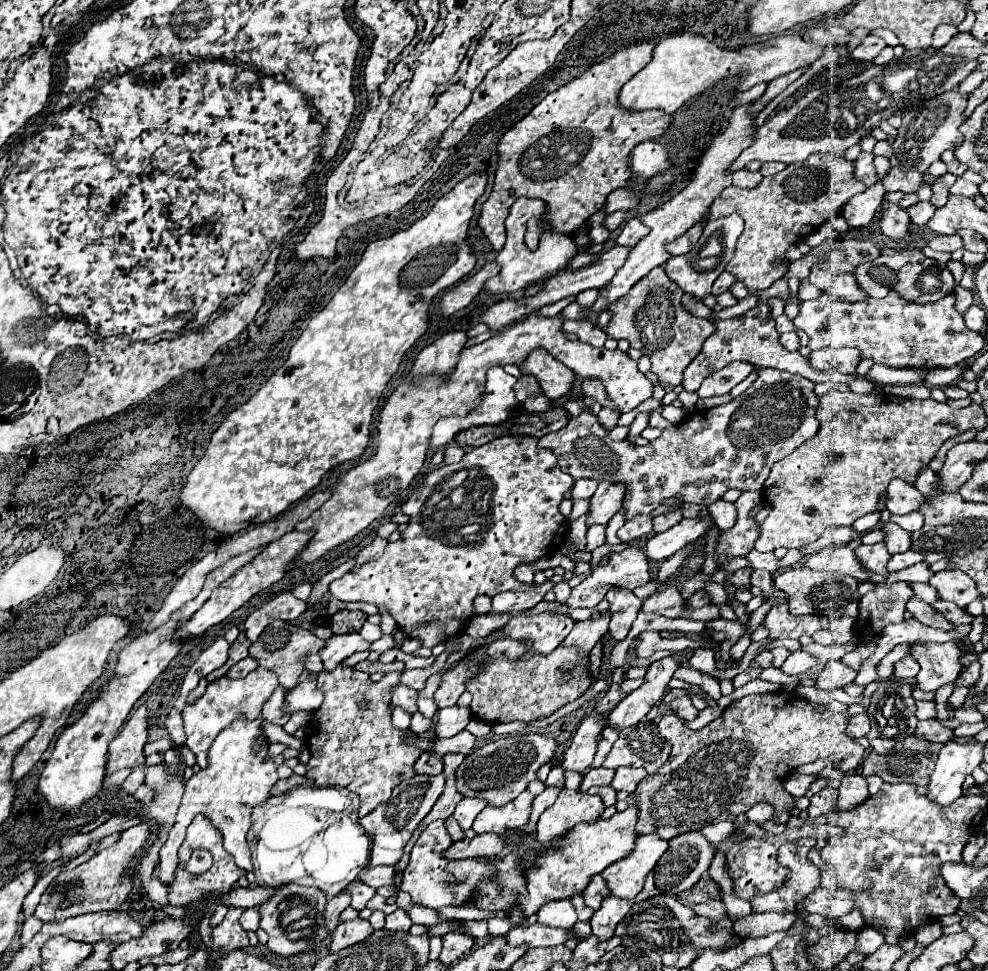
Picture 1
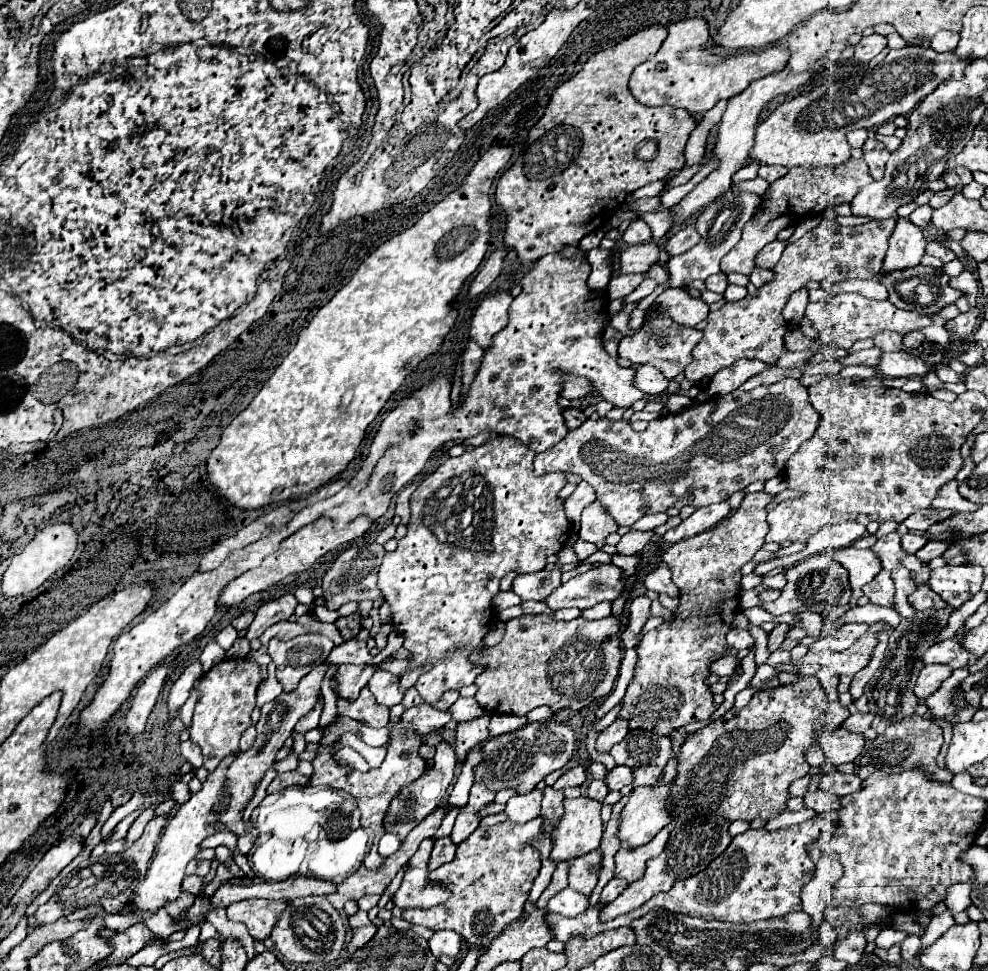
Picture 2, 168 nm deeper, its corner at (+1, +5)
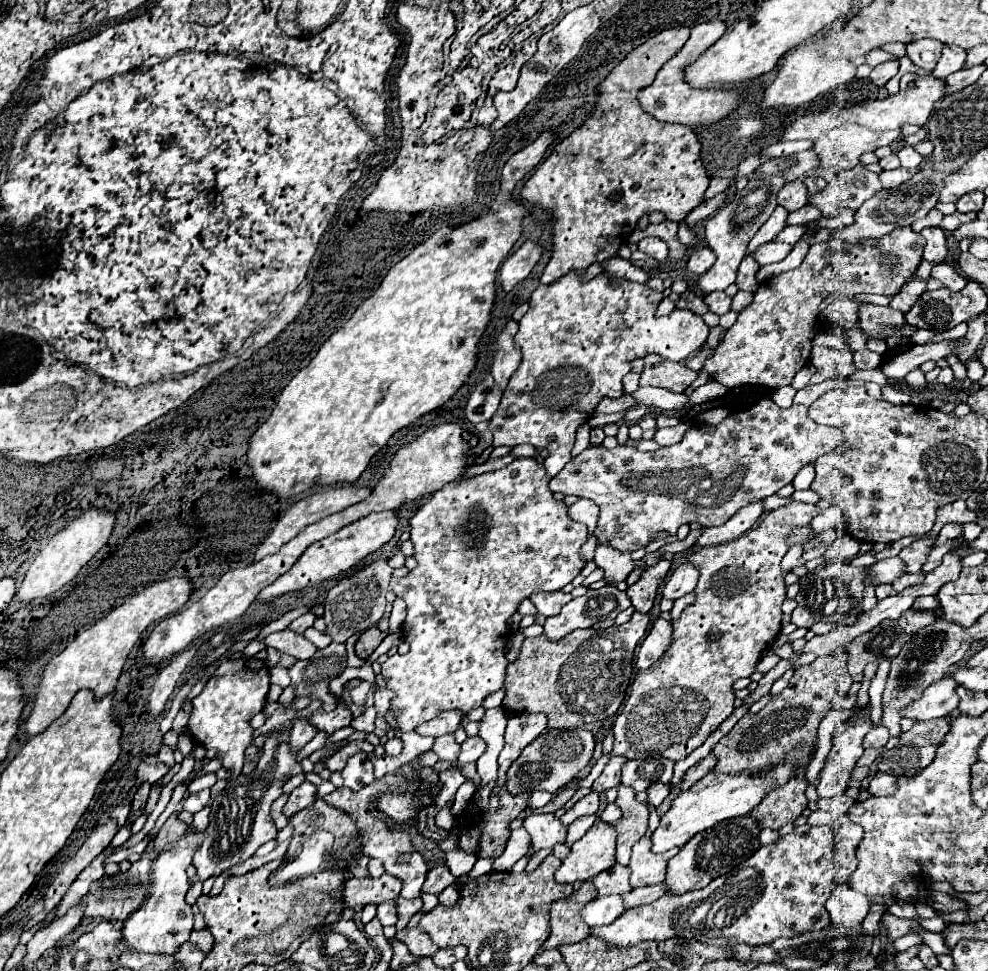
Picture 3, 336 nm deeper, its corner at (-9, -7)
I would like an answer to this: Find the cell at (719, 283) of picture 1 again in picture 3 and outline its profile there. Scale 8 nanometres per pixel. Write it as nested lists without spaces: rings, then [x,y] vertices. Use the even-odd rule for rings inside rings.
[[[719,290],[707,294],[707,296],[705,296],[705,302],[707,302],[709,310],[715,312],[715,314],[719,314],[719,316],[731,310],[731,298],[729,298],[725,292],[719,292]]]

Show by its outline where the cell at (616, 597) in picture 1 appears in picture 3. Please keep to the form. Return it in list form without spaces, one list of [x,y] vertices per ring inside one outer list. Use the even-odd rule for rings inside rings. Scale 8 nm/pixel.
[[[657,618],[653,622],[653,628],[649,630],[649,634],[645,636],[645,640],[639,646],[637,652],[637,668],[639,670],[647,670],[671,644],[671,634],[673,634],[673,626],[669,620]]]

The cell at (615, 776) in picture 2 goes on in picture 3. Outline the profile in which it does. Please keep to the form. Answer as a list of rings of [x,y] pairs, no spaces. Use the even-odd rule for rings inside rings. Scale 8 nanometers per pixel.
[[[655,782],[655,786],[649,786],[647,790],[647,798],[653,806],[661,806],[661,802],[667,798],[669,794],[669,784],[663,784],[663,782]]]

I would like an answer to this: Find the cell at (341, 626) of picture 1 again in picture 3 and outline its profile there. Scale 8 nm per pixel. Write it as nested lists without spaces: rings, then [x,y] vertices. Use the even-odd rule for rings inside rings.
[[[369,628],[367,632],[363,632],[361,638],[359,638],[357,644],[355,644],[357,656],[363,658],[363,660],[367,660],[367,658],[375,652],[375,648],[381,644],[381,640],[383,640],[385,636],[387,636],[387,632],[379,632],[377,628]]]

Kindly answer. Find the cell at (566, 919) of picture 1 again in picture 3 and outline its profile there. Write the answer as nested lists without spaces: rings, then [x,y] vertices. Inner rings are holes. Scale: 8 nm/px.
[[[611,894],[611,896],[603,896],[603,898],[595,898],[595,900],[587,902],[581,908],[581,918],[587,926],[603,926],[603,924],[613,922],[623,912],[625,912],[623,900],[615,894]]]

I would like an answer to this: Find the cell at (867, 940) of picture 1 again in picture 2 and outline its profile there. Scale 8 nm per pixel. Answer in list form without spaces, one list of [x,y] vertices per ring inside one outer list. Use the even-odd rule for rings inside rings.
[[[881,930],[875,942],[881,948],[891,948],[895,944],[901,944],[905,938],[907,938],[907,932],[901,932],[901,930]]]

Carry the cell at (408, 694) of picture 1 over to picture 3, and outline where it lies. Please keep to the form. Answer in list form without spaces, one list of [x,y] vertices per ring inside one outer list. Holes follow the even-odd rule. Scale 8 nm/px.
[[[377,688],[377,690],[375,690],[375,694],[373,694],[373,698],[375,698],[375,708],[377,708],[377,714],[385,716],[385,714],[389,712],[389,702],[391,702],[393,694],[391,694],[387,688]]]

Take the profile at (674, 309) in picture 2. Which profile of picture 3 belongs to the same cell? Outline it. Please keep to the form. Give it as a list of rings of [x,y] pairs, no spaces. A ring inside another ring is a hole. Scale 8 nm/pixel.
[[[573,270],[553,284],[539,284],[537,290],[531,294],[529,310],[521,318],[519,332],[513,338],[515,346],[519,346],[523,354],[523,360],[519,364],[519,370],[515,370],[515,374],[509,378],[499,408],[489,420],[493,446],[513,448],[527,442],[535,448],[543,448],[549,452],[549,456],[543,460],[543,468],[547,470],[547,474],[555,476],[557,472],[561,472],[563,466],[571,460],[577,426],[591,418],[593,408],[603,396],[621,398],[621,380],[631,370],[629,362],[633,358],[654,353],[667,360],[685,360],[691,352],[699,350],[705,344],[709,326],[699,314],[675,308],[671,314],[655,318],[657,302],[661,302],[661,294],[649,290],[647,286],[623,280],[611,282],[605,274],[583,282],[583,274]],[[539,316],[551,316],[551,326],[545,324]]]

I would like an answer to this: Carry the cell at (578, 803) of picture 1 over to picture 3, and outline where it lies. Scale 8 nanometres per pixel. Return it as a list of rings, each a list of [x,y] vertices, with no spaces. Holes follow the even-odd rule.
[[[601,818],[587,830],[583,838],[573,842],[571,854],[561,862],[555,872],[557,882],[585,882],[595,874],[615,864],[615,826]]]

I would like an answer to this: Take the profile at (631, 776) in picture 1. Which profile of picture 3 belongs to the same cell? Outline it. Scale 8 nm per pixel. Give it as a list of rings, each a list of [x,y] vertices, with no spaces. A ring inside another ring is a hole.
[[[707,756],[707,758],[699,760],[695,766],[691,766],[691,768],[683,774],[683,778],[681,778],[681,782],[679,782],[679,790],[681,790],[681,792],[689,790],[689,786],[693,786],[699,778],[703,778],[713,766],[715,766],[715,758],[713,758],[713,756]]]

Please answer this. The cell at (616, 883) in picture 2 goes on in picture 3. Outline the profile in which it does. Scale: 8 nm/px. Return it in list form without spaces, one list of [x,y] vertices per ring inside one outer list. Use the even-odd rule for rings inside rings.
[[[661,882],[661,884],[653,884],[653,886],[645,886],[645,888],[633,888],[631,892],[621,894],[621,898],[627,908],[633,908],[633,906],[641,906],[641,904],[651,904],[657,898],[661,898],[663,894],[665,894],[665,886]]]

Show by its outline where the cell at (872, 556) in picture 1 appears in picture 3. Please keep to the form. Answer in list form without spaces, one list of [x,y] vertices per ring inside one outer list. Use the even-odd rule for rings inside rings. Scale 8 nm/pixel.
[[[915,540],[899,552],[899,558],[905,562],[905,572],[907,574],[921,572],[921,566],[925,564],[927,552],[931,550],[931,542],[933,540]]]

